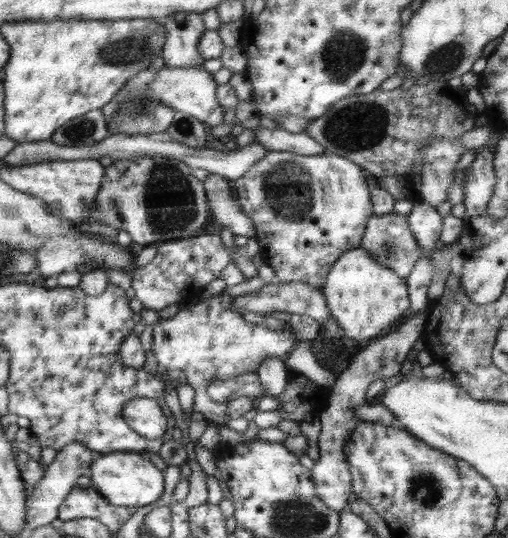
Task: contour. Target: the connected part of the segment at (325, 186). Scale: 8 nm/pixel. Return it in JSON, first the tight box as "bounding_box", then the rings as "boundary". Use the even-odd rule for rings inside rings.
{"bounding_box":[232,151,374,287],"boundary":[[[270,151],[269,155],[261,158],[242,178],[232,182],[237,192],[237,200],[240,202],[241,210],[251,218],[255,226],[255,238],[259,244],[261,257],[264,264],[268,264],[275,272],[275,282],[305,282],[307,284],[322,287],[326,276],[331,270],[333,263],[337,261],[347,250],[353,250],[361,246],[361,240],[366,230],[366,222],[374,215],[373,204],[368,191],[364,170],[348,158],[327,152],[323,155],[299,155],[290,151]]]}

